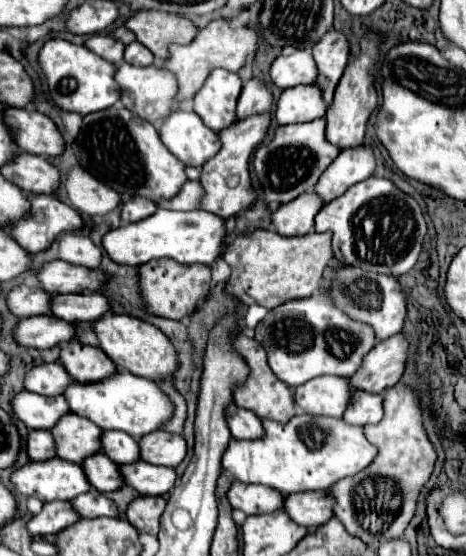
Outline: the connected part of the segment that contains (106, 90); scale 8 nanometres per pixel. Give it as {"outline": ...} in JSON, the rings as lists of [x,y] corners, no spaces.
{"outline":[[[52,38],[40,50],[40,66],[48,78],[48,88],[54,104],[66,112],[86,116],[110,108],[120,100],[120,86],[118,82],[114,82],[114,74],[118,68],[88,50],[86,46],[76,46],[68,40]]]}

